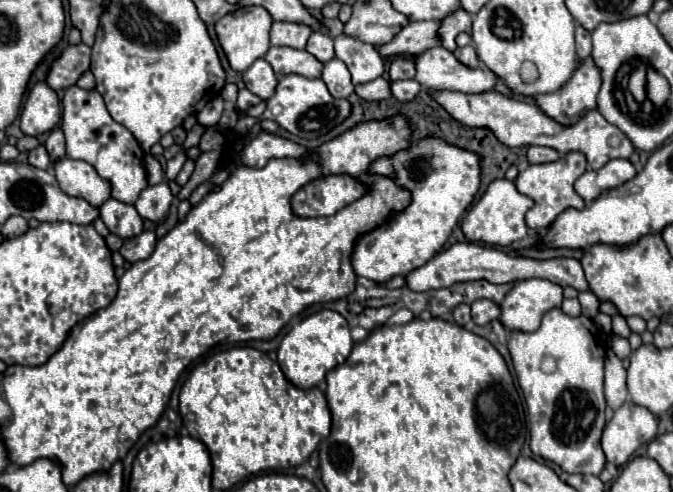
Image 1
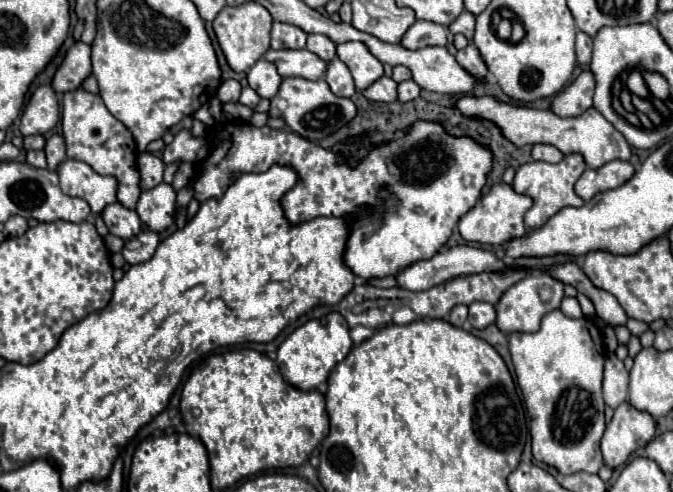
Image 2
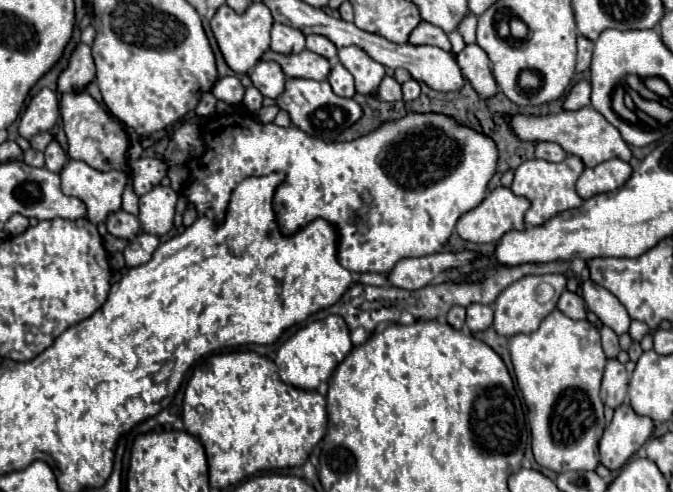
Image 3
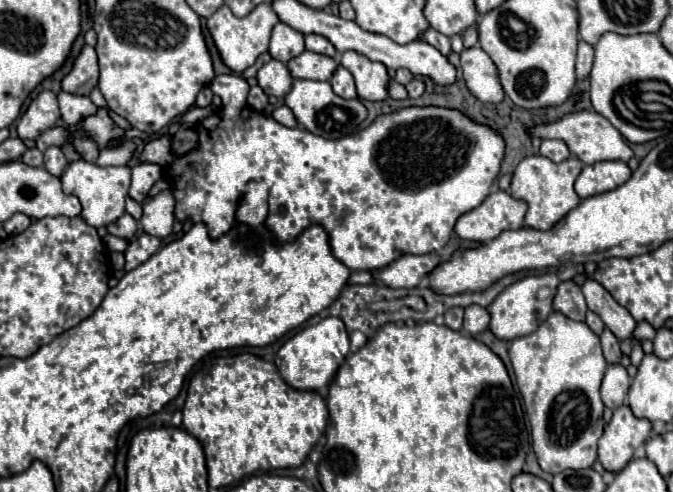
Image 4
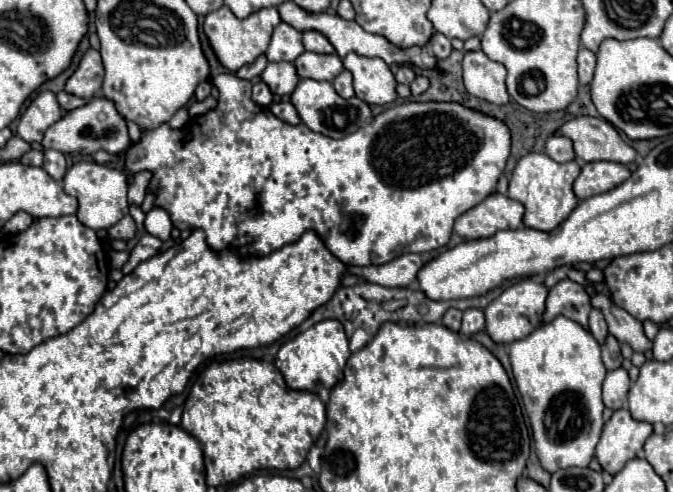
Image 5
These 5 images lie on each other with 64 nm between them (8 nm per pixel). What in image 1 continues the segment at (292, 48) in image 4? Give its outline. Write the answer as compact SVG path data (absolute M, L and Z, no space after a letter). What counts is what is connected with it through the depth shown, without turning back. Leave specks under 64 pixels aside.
M274 22L270 30L272 46L290 46L290 48L304 48L312 28L306 24L296 22Z

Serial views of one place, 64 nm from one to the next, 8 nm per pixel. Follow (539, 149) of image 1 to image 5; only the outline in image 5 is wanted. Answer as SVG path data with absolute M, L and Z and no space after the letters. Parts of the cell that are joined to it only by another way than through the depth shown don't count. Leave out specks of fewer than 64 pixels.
M550 136L546 140L546 148L544 152L556 160L556 162L568 162L574 158L574 150L572 150L572 142L564 136Z

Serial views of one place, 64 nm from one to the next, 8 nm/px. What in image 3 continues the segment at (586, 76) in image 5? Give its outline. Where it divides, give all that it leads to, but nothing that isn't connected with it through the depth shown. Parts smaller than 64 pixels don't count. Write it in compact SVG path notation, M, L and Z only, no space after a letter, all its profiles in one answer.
M578 36L578 62L576 62L576 72L586 72L590 68L592 50L594 50L592 40L588 40L584 36Z

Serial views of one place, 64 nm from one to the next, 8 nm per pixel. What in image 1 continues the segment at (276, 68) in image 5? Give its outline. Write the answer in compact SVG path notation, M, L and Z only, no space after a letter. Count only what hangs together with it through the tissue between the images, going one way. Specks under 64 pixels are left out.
M258 58L244 74L242 74L242 80L246 84L246 88L256 94L258 98L262 100L268 100L268 96L272 96L276 84L278 84L278 78L276 74L272 72L272 66L264 60L264 58Z

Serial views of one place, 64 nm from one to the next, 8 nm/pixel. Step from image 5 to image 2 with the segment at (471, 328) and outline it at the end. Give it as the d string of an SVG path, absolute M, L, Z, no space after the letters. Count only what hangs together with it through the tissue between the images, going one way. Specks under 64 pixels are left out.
M472 302L468 308L470 308L468 320L472 322L474 328L486 328L496 320L496 308L488 302Z

